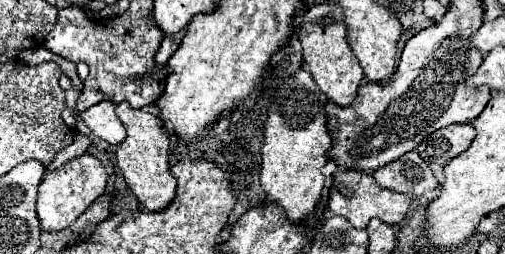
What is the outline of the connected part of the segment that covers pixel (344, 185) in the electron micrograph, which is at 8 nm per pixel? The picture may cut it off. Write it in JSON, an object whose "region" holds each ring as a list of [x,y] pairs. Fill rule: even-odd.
{"region":[[[341,172],[333,176],[333,192],[329,198],[329,210],[333,214],[341,214],[345,216],[355,228],[365,228],[369,224],[371,218],[379,218],[385,224],[399,224],[403,222],[403,218],[407,216],[409,210],[409,196],[401,194],[401,192],[393,192],[387,188],[381,188],[371,174],[367,172]],[[345,190],[353,192],[353,198],[345,198]]]}

